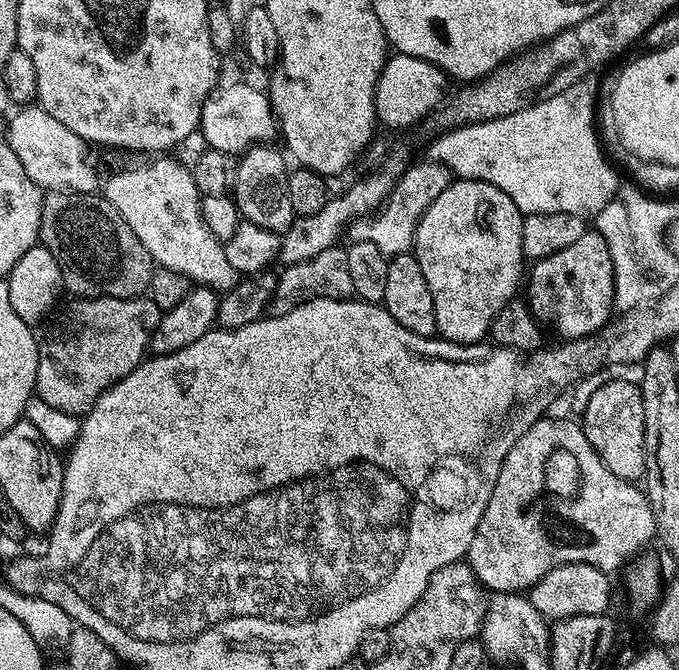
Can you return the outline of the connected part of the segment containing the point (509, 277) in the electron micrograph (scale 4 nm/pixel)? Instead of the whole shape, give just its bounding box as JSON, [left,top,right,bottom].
[414,179,526,344]

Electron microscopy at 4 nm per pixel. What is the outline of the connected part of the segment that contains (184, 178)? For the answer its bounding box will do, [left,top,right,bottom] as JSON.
[102,158,238,294]

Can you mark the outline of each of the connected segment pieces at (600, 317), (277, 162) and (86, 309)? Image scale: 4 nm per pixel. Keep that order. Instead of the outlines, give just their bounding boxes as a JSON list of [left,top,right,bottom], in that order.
[[526,230,616,340],[230,146,294,234],[35,295,160,417]]

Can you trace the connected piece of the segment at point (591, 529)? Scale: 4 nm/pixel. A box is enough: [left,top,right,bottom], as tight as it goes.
[466,419,656,593]

